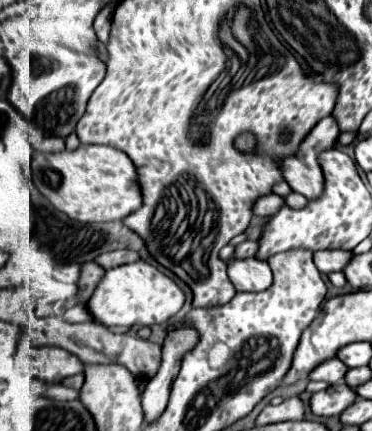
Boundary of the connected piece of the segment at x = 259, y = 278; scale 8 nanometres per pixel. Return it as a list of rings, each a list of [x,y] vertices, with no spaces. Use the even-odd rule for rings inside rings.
[[[247,257],[233,263],[229,261],[227,275],[237,291],[263,291],[273,281],[267,261],[259,261],[257,257]]]

